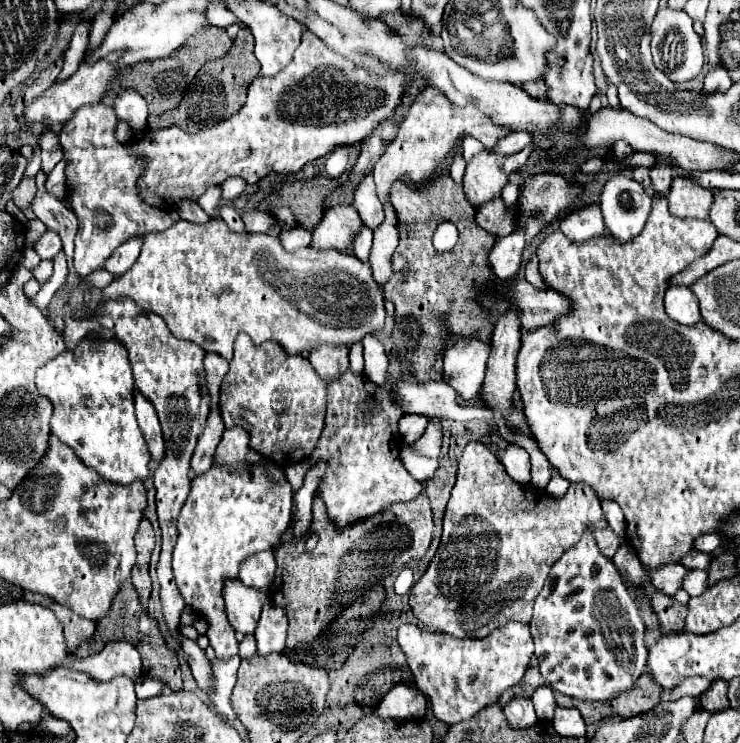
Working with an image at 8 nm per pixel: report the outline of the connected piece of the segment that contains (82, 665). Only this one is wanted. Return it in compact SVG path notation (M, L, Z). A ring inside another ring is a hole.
M128 641L108 643L100 653L92 657L66 655L60 663L66 669L74 669L94 677L96 681L110 681L116 675L138 679L142 675L142 661L136 647Z

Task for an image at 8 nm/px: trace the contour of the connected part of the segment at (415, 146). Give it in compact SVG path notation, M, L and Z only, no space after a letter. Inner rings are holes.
M424 89L422 93L416 95L414 103L408 109L408 115L404 117L404 121L400 125L396 139L388 145L386 153L378 159L378 163L372 171L380 201L382 203L390 201L390 191L392 191L394 181L398 181L404 175L410 177L410 183L414 187L426 185L436 175L442 161L458 145L460 135L471 133L485 147L492 147L498 141L498 137L502 137L504 133L510 133L510 131L512 129L500 129L500 127L490 125L490 119L484 117L484 113L478 113L478 109L474 105L454 107L444 97L440 97L440 93L436 93L436 89Z

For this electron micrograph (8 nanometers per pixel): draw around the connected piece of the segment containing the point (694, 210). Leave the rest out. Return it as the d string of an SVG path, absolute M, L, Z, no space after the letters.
M676 177L668 193L668 203L670 203L670 213L676 217L704 219L708 217L708 209L712 203L712 191L692 183L690 179Z

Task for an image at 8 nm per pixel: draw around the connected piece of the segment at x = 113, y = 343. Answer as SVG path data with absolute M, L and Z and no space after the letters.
M86 335L76 345L76 349L66 349L54 361L38 369L36 387L44 397L52 401L54 407L50 419L52 435L56 435L62 443L66 443L84 465L96 469L106 481L112 483L120 485L132 485L134 481L146 483L146 479L150 477L148 469L150 451L134 415L134 377L132 367L128 363L128 349L124 347L124 343L120 343L118 339L104 339L100 335L96 337Z

